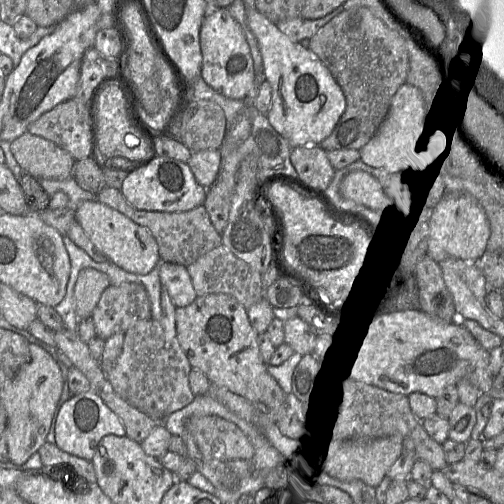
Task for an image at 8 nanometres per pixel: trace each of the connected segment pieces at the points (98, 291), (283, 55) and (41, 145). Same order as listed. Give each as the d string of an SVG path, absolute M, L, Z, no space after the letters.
M83 268L74 287L74 310L78 320L92 317L103 292L111 285L107 274L94 268Z
M256 7L246 10L247 22L254 34L261 58L264 79L271 86L271 107L266 117L271 126L282 135L291 148L304 145L319 145L327 138L340 117L345 111L346 100L341 87L338 85L330 71L308 48L303 48L299 42L292 42L267 17L261 14Z
M26 131L10 142L22 170L36 179L65 180L72 176L75 159L53 142Z

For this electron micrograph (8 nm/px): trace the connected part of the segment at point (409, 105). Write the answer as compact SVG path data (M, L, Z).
M404 83L393 96L387 116L370 141L359 150L360 160L373 168L399 172L426 136L426 116L418 88Z

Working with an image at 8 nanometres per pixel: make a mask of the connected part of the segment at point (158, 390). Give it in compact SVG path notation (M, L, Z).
M165 287L161 289L161 315L141 320L124 333L122 352L105 376L112 390L127 403L155 421L189 405L195 398L189 386L192 369L176 333L176 306Z

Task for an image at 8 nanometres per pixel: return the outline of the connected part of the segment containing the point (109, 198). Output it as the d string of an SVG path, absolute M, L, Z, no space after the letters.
M108 186L96 195L96 199L121 212L135 223L148 228L158 244L160 258L166 263L181 264L187 267L205 253L222 245L221 234L212 225L203 205L183 212L138 210L126 201L119 190Z

